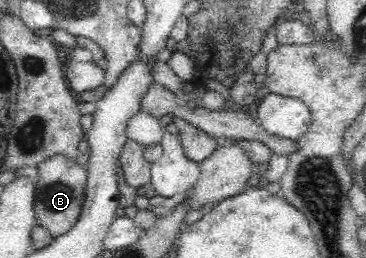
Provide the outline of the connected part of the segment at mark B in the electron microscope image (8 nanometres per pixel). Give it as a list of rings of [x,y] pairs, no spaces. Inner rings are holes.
[[[53,155],[48,159],[38,163],[36,171],[38,178],[35,180],[35,195],[34,195],[34,217],[35,223],[46,228],[53,235],[58,237],[65,234],[78,220],[81,214],[83,203],[86,199],[86,192],[89,183],[89,162],[81,165],[75,159],[77,156]]]

